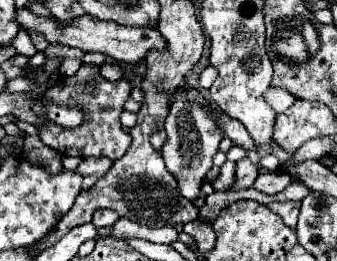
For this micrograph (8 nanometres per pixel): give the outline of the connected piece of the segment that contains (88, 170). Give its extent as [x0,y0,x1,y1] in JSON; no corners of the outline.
[76,158,112,190]

